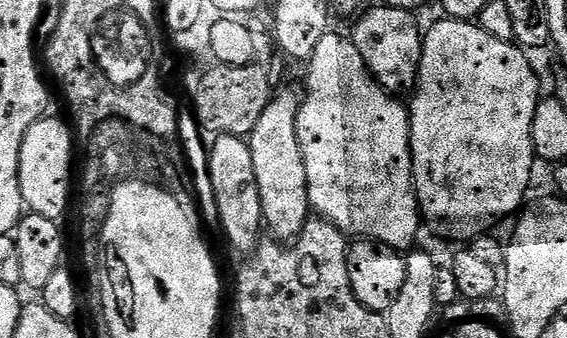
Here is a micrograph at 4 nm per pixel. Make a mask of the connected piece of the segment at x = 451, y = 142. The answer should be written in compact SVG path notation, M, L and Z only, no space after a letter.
M443 19L423 33L420 77L410 103L412 177L423 223L448 240L471 242L492 230L499 220L515 217L525 207L524 195L532 184L532 164L537 163L532 145L534 110L542 93L524 48L512 40L486 34L472 20Z

